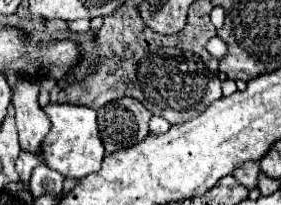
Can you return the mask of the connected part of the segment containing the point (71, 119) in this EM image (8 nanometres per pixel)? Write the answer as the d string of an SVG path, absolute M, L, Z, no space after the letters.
M48 104L44 112L52 122L52 130L48 132L40 148L44 164L60 172L64 178L84 178L92 172L98 172L104 158L104 146L96 124L96 112L86 106L74 104Z

